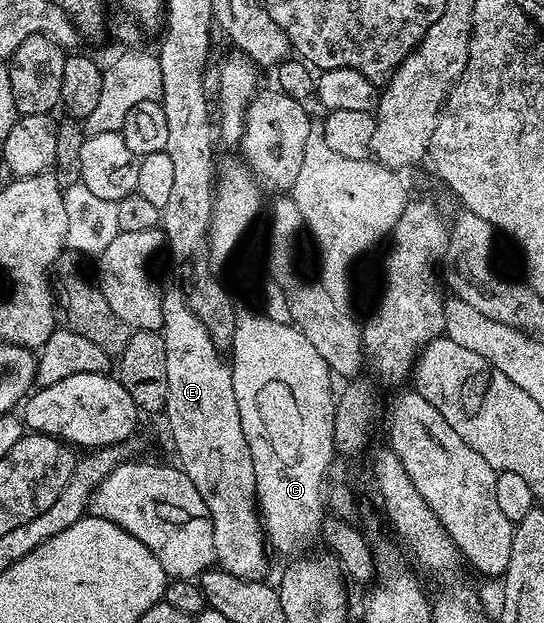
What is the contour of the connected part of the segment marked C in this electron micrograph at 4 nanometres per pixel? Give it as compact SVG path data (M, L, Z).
M255 312L255 314L240 313L235 319L235 335L231 341L231 348L229 354L229 365L231 368L231 375L233 376L233 396L237 396L237 408L241 412L241 428L245 432L245 440L249 444L249 452L253 456L253 472L257 476L257 488L255 489L255 496L259 499L259 513L263 519L263 529L265 531L266 541L269 543L270 549L275 550L279 554L295 554L291 556L299 556L307 550L311 545L320 541L322 520L325 515L325 483L328 481L329 475L327 473L331 470L331 461L334 460L335 454L337 455L337 447L335 445L335 404L337 401L336 391L331 391L331 381L333 375L330 368L325 364L325 360L321 360L321 355L317 353L317 348L313 348L313 344L309 344L309 340L305 340L305 336L299 330L298 326L294 324L277 324L277 320L271 320L269 316L265 316L262 312Z

